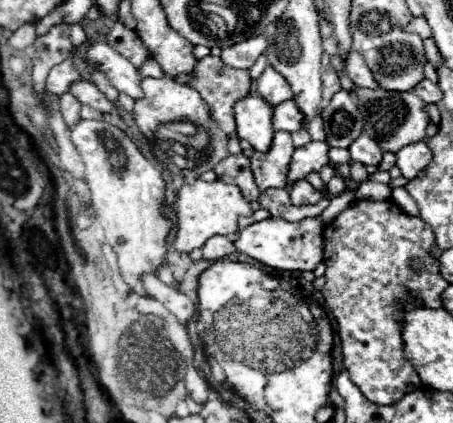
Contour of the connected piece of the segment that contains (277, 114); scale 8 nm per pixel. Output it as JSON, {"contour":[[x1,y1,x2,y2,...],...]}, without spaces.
{"contour":[[294,100,280,102,272,106,272,126,276,130,286,130,286,132,296,132,302,128,302,112,298,110]]}

